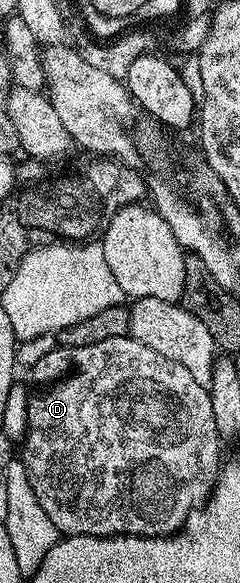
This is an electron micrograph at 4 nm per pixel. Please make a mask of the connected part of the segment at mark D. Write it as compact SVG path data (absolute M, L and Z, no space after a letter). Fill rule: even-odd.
M126 334L122 337L110 337L110 341L98 341L98 345L77 347L58 345L53 351L46 353L46 357L38 361L38 365L31 367L30 375L36 388L31 383L32 388L27 401L27 431L22 440L22 447L24 447L22 462L26 469L26 477L30 481L30 489L34 489L34 497L38 497L38 505L42 505L46 517L54 521L61 536L174 535L212 496L222 466L222 458L220 459L222 440L218 425L214 421L214 405L208 396L208 388L198 385L198 381L190 374L190 369L186 369L186 365L178 365L178 361L170 361L162 353L150 349L150 345L142 345L142 341L133 339L131 334Z

